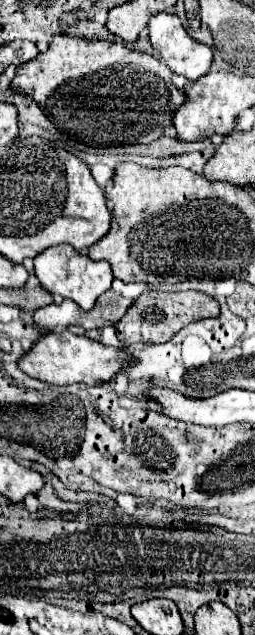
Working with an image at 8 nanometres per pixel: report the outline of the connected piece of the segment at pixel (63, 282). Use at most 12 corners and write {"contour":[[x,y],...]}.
{"contour":[[58,244],[34,258],[40,284],[90,310],[114,280],[108,262]]}

